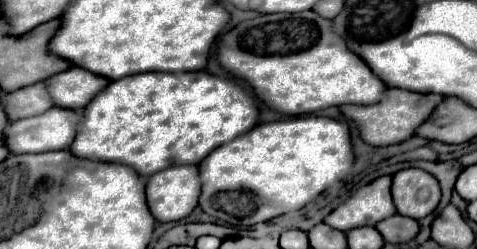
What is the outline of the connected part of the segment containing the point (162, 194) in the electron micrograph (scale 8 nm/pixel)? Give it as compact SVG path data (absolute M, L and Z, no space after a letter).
M171 166L147 178L147 204L157 222L187 218L199 204L199 166Z

